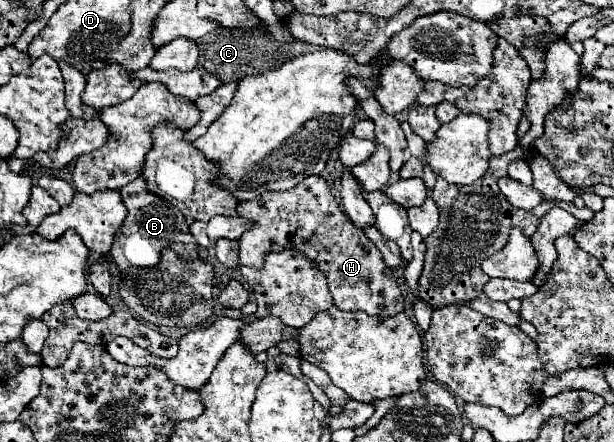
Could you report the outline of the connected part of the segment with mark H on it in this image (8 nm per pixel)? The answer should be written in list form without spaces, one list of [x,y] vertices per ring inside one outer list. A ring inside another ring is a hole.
[[[310,175],[288,191],[268,191],[252,201],[238,203],[236,211],[240,217],[254,221],[254,227],[238,239],[240,265],[262,267],[270,251],[294,247],[302,255],[308,255],[318,271],[326,275],[330,295],[338,309],[364,311],[376,317],[392,317],[404,311],[400,287],[392,271],[386,269],[380,251],[362,229],[350,223],[320,175]]]

